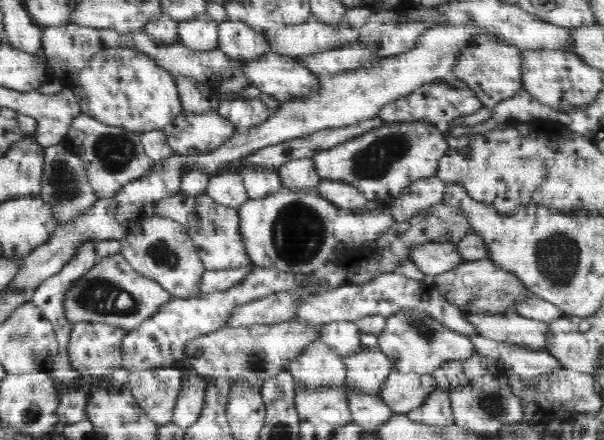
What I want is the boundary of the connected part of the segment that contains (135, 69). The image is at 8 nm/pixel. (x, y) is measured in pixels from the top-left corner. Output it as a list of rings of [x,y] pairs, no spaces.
[[[110,47],[93,55],[87,67],[84,67],[73,79],[73,93],[77,95],[80,111],[107,125],[122,127],[137,132],[163,129],[179,115],[185,113],[179,99],[174,74],[159,66],[151,56],[130,47]]]

